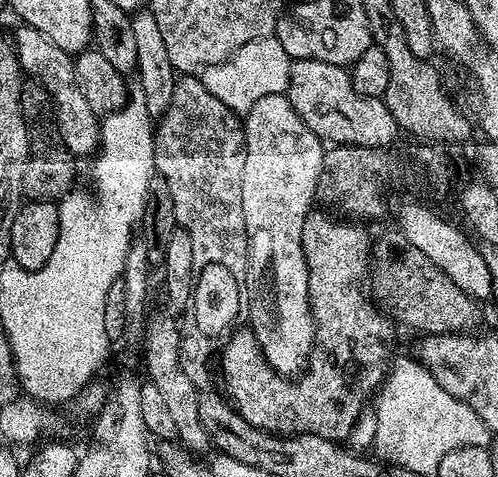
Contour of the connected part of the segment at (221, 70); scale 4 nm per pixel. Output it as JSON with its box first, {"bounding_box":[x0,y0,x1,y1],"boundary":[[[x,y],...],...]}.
{"bounding_box":[200,36,291,114],"boundary":[[[265,36],[240,46],[224,62],[201,69],[200,79],[208,94],[220,98],[220,102],[232,111],[245,114],[260,102],[260,98],[277,96],[283,91],[284,86],[290,83],[291,63],[289,54],[277,38]]]}

